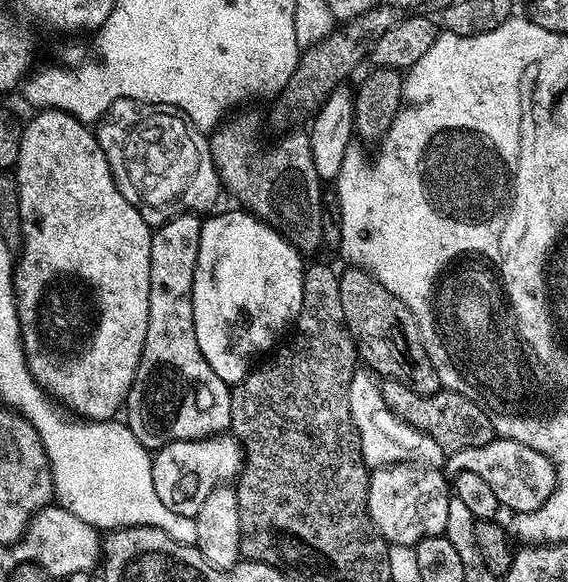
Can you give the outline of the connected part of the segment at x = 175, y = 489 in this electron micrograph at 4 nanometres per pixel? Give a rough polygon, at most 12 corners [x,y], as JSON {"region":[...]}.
{"region":[[229,436],[166,441],[155,492],[193,518],[243,455]]}

